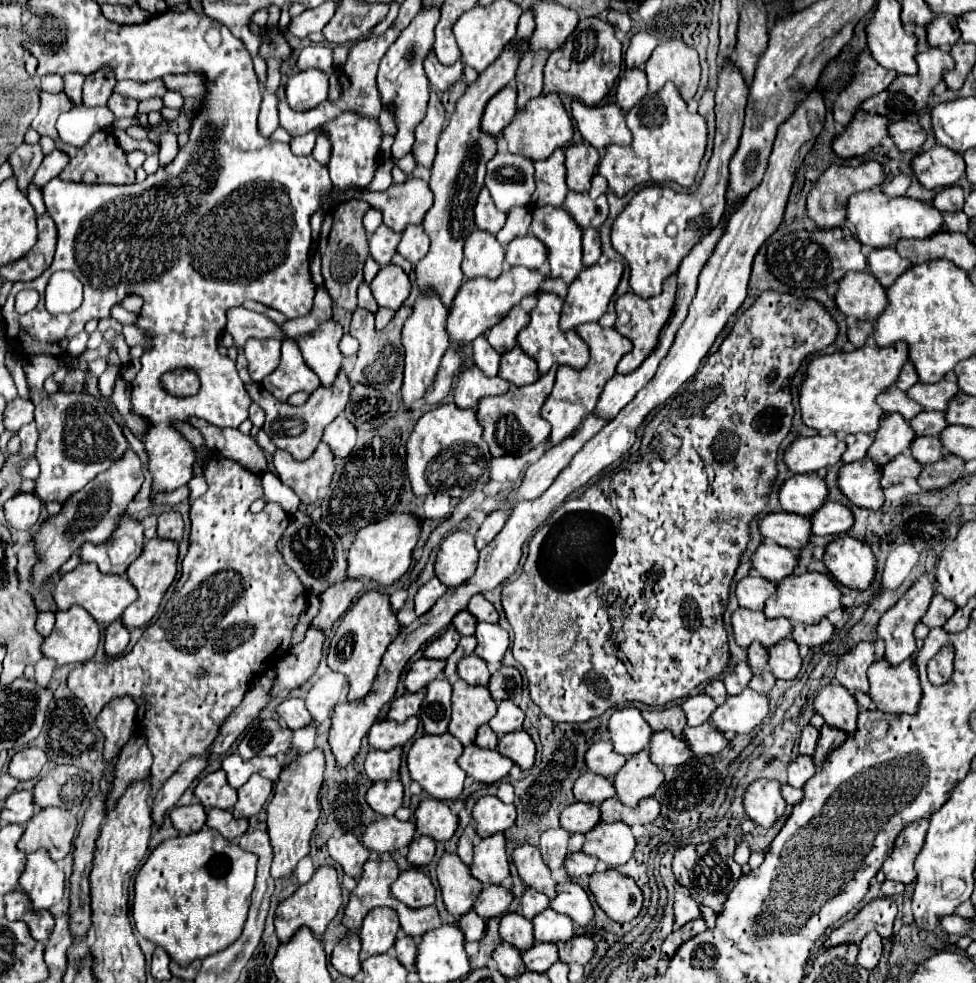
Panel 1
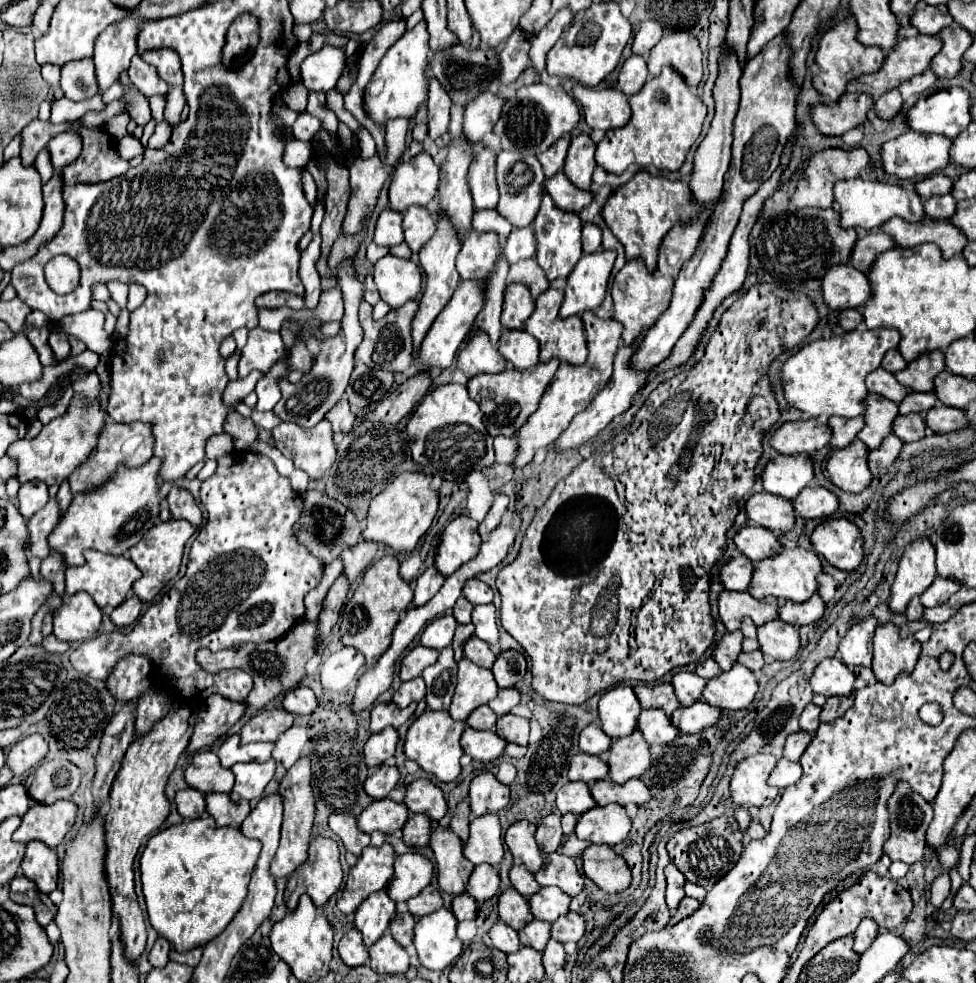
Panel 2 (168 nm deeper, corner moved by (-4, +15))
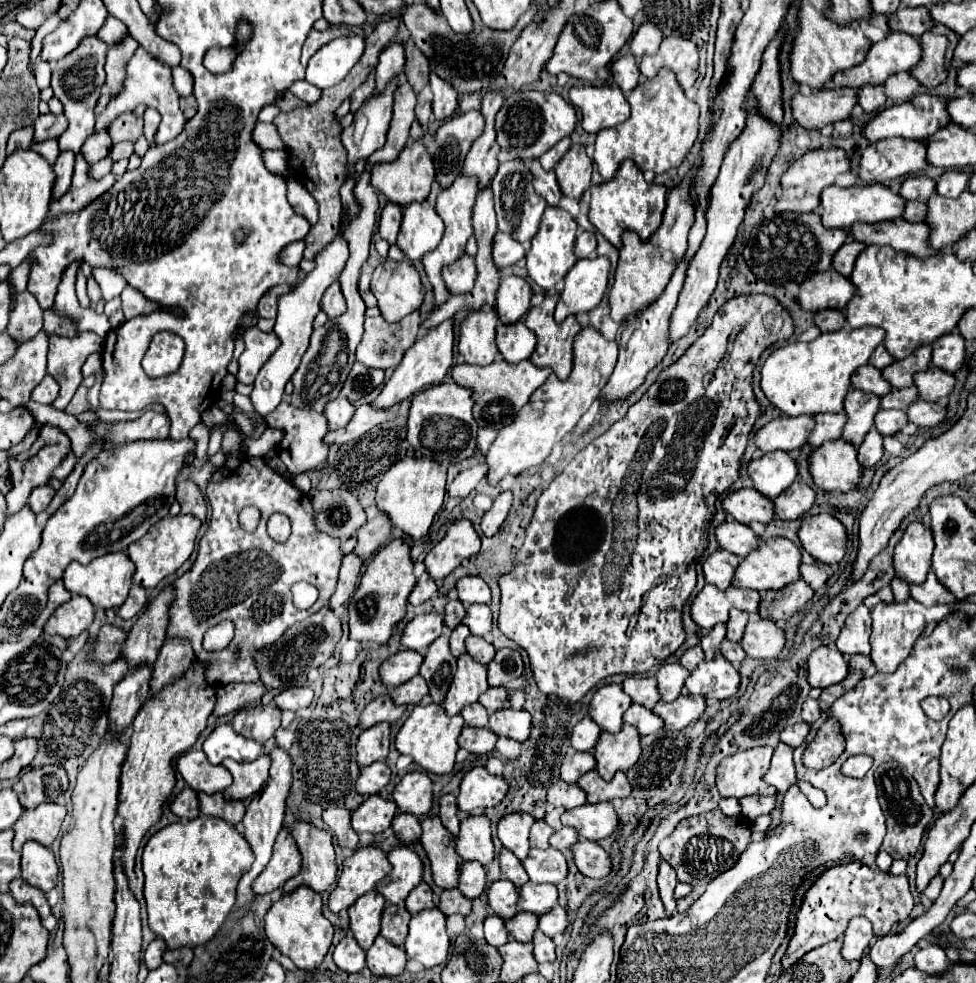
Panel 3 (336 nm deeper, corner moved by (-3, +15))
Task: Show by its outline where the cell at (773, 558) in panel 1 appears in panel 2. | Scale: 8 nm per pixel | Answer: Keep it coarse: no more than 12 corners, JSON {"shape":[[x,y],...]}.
{"shape":[[746,525],[734,535],[752,563],[782,549],[770,529]]}

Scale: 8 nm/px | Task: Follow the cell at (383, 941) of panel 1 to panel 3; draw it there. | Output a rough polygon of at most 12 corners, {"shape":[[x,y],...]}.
{"shape":[[379,891],[349,907],[351,933],[367,951],[379,935],[385,899]]}

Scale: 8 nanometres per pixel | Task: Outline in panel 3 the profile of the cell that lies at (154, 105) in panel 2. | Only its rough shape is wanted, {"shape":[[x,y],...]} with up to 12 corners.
{"shape":[[155,109],[143,113],[143,133],[149,145],[157,133],[161,115]]}

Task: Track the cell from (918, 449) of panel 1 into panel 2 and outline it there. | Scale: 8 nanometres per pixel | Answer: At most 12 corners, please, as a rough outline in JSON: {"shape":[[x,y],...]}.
{"shape":[[918,413],[898,415],[892,433],[904,443],[924,437]]}

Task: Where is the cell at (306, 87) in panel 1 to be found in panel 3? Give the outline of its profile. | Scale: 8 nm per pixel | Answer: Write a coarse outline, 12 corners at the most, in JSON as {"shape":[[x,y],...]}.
{"shape":[[361,35],[323,45],[305,79],[319,89],[341,83],[363,55]]}

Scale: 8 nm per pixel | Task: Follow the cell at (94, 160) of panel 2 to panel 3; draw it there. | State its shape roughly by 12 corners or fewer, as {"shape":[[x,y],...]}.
{"shape":[[79,153],[69,191],[51,203],[49,217],[79,211],[113,183],[109,173],[95,181]]}

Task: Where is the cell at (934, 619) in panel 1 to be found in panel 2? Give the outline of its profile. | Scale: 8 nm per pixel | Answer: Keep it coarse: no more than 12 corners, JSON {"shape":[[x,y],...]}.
{"shape":[[936,577],[920,595],[924,607],[948,601],[960,585]]}

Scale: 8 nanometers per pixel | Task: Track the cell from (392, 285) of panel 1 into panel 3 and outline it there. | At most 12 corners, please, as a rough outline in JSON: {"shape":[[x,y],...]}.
{"shape":[[407,259],[377,265],[371,291],[389,323],[423,301],[421,275]]}

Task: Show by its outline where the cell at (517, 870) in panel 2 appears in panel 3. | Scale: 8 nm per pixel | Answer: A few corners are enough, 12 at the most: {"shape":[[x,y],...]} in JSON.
{"shape":[[501,849],[503,877],[521,887],[529,881],[521,861],[509,849]]}

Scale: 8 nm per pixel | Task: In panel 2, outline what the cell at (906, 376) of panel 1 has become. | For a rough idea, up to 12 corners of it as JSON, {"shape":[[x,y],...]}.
{"shape":[[888,349],[882,367],[890,373],[904,369],[908,363],[898,349]]}

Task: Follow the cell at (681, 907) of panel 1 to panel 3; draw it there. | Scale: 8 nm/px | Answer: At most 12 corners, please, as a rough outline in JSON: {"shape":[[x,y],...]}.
{"shape":[[663,861],[659,867],[659,893],[669,915],[675,913],[673,889],[677,875]]}

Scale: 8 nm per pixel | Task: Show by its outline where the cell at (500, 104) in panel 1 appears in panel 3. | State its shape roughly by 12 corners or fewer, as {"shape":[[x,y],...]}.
{"shape":[[481,113],[447,119],[435,133],[437,181],[449,187],[483,133]]}

